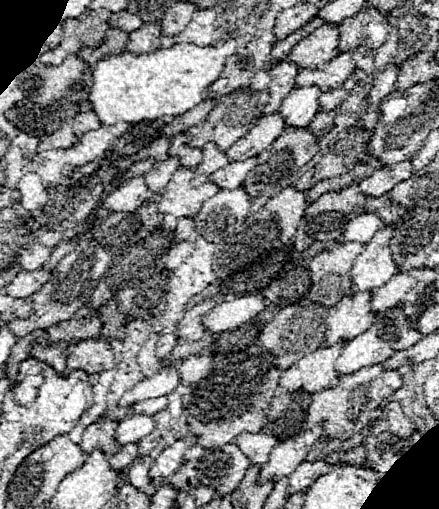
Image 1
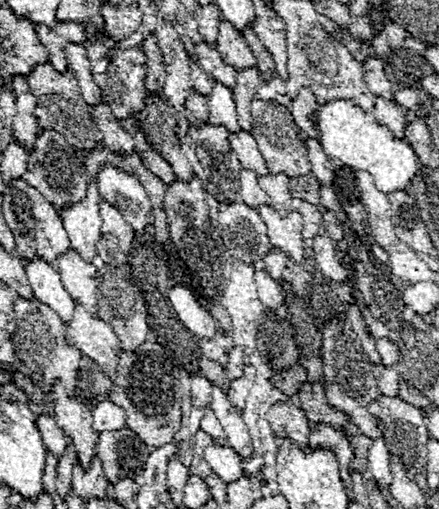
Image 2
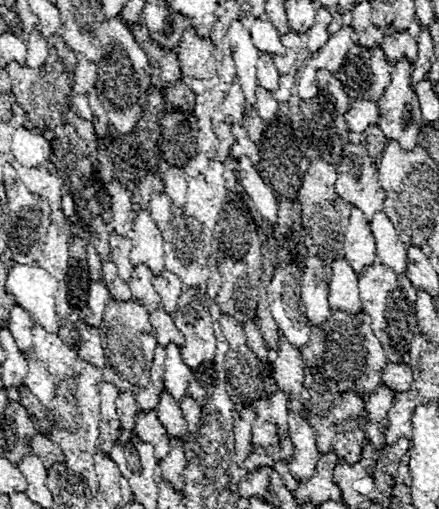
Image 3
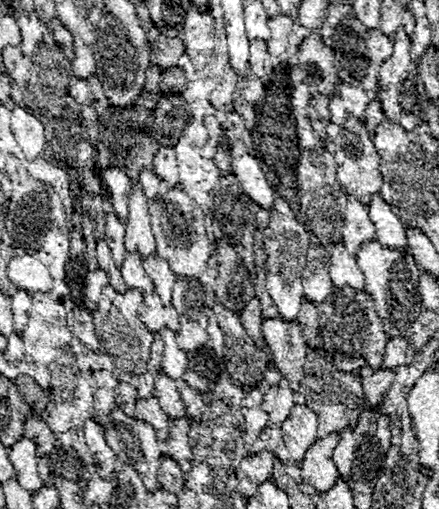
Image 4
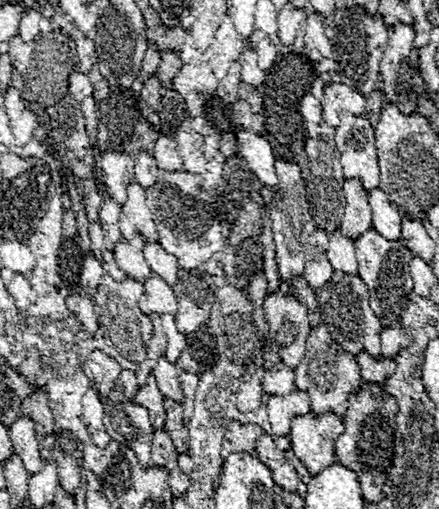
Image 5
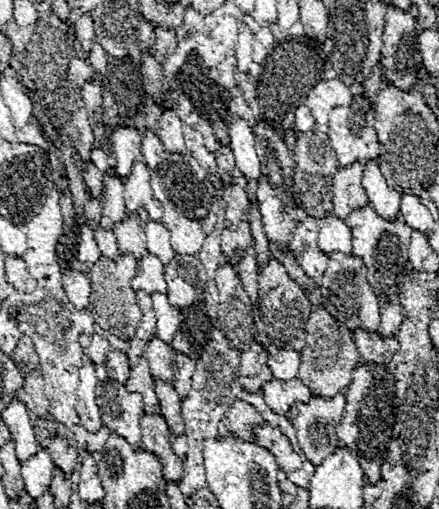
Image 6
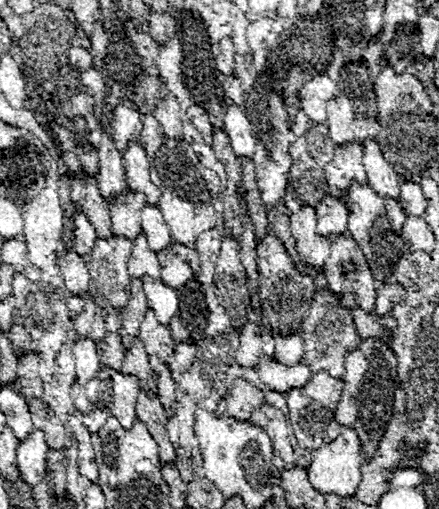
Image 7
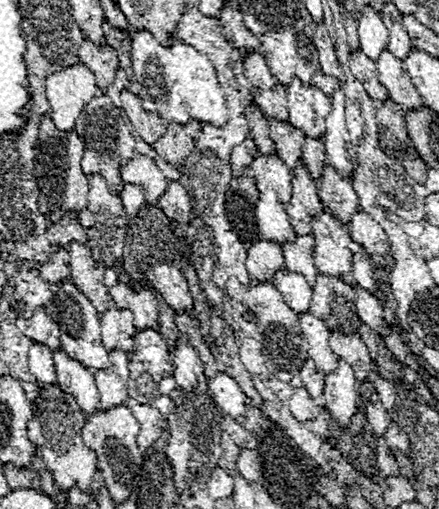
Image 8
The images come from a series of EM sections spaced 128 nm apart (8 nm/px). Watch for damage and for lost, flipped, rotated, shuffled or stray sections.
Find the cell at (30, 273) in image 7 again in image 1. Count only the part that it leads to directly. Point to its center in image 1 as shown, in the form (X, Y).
(146, 39)

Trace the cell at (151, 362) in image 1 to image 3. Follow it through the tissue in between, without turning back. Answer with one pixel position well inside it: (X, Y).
(231, 112)

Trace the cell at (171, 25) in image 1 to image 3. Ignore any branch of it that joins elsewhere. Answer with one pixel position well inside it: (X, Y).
(15, 368)

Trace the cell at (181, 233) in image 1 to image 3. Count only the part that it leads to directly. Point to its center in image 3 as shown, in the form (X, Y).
(162, 208)

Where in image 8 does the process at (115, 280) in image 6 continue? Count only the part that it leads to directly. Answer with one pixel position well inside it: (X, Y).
(330, 255)

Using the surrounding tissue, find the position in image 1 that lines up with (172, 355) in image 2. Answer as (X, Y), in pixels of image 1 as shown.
(216, 366)

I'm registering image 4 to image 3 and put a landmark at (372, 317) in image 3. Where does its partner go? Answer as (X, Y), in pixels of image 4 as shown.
(376, 316)

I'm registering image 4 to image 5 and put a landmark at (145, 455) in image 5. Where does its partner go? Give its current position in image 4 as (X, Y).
(146, 458)

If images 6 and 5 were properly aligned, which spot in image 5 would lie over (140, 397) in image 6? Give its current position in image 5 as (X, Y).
(145, 398)

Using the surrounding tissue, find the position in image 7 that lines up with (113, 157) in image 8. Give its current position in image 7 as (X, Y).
(308, 376)

